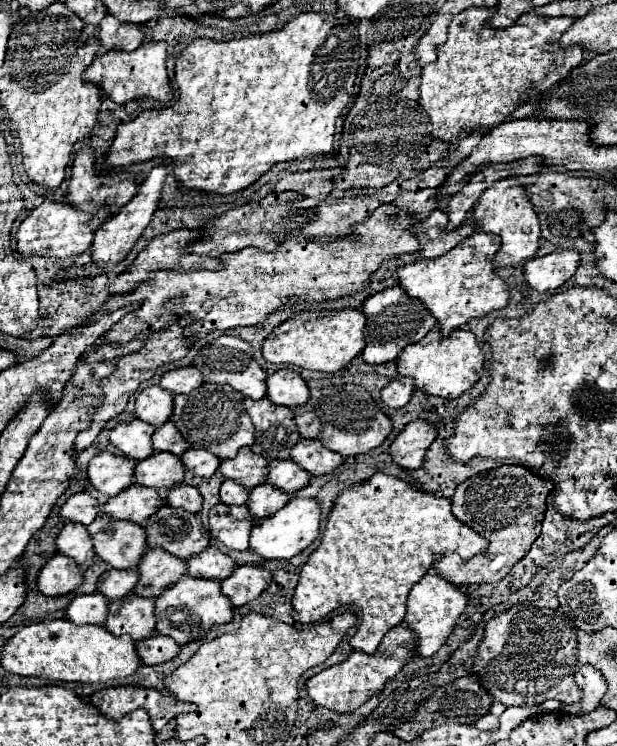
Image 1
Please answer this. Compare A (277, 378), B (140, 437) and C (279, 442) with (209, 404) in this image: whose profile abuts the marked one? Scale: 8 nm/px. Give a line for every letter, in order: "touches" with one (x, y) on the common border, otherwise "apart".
A: apart
B: apart
C: touches (251, 421)

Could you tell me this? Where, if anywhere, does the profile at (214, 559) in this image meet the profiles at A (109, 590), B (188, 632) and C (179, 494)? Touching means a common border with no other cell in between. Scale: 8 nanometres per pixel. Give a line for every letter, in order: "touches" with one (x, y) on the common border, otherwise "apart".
A: apart
B: touches (203, 577)
C: apart

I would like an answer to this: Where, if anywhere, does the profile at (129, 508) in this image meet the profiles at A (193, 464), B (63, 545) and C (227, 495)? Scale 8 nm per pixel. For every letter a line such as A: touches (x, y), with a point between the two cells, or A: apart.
A: apart
B: apart
C: apart

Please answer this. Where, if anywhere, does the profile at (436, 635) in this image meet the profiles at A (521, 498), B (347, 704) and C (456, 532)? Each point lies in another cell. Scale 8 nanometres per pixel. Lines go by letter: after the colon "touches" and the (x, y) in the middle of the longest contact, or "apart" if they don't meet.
A: touches (448, 579)
B: touches (417, 636)
C: touches (409, 594)

